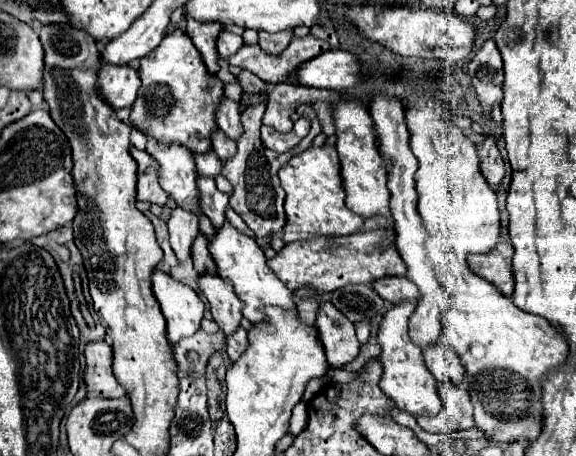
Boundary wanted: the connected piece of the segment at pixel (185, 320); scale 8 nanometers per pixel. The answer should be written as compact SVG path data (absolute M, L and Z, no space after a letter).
M157 269L153 273L153 293L167 319L167 337L171 343L197 333L203 321L205 305L191 287Z

